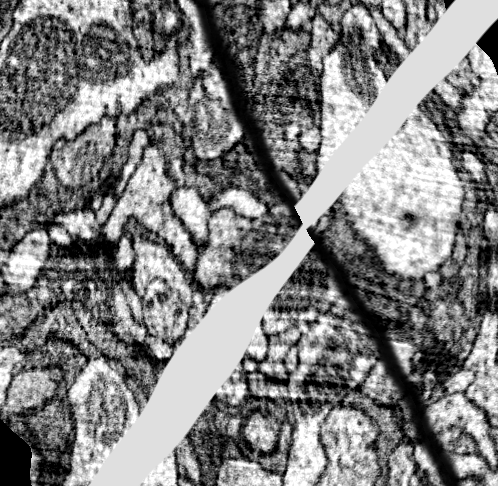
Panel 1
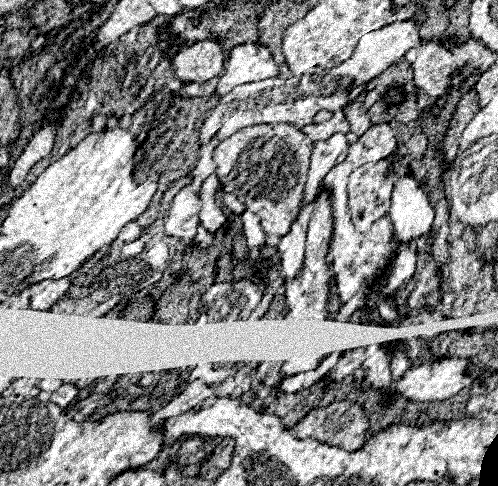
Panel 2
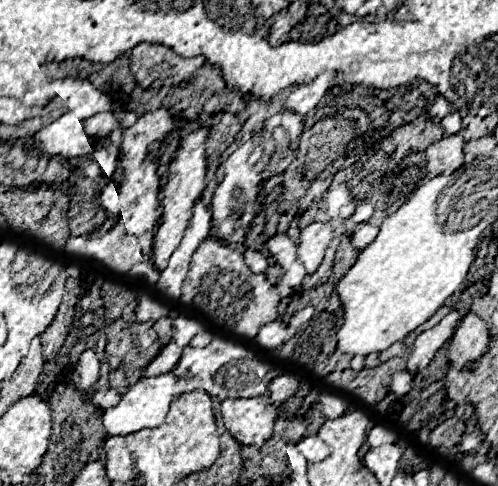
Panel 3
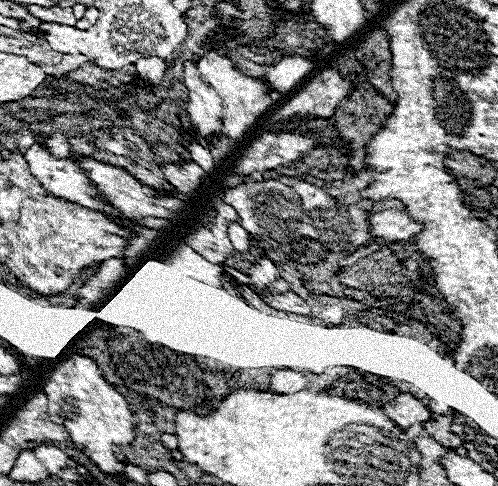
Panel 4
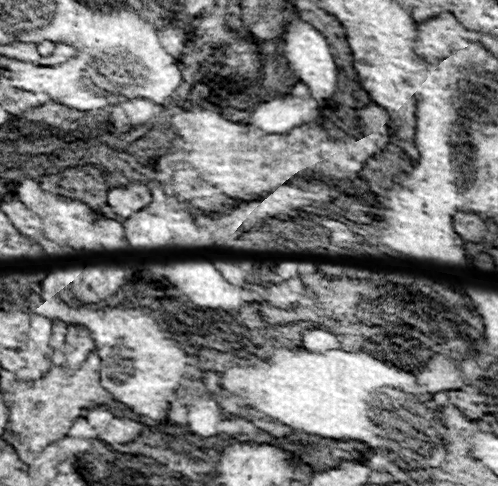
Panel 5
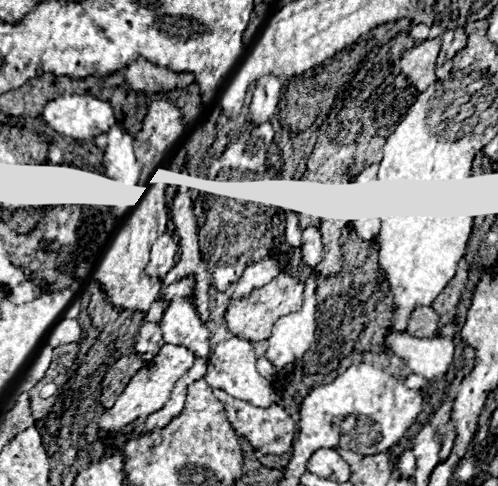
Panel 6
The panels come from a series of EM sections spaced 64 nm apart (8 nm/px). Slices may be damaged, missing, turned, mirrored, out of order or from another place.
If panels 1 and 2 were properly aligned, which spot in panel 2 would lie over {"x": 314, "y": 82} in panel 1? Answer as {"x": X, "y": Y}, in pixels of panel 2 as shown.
{"x": 82, "y": 265}

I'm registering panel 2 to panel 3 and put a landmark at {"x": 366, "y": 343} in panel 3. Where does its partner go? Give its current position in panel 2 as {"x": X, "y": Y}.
{"x": 101, "y": 149}

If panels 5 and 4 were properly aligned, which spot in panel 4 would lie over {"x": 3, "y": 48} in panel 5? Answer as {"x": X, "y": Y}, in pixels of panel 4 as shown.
{"x": 46, "y": 14}

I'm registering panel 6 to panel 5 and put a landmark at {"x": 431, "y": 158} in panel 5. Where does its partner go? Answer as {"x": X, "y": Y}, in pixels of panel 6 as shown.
{"x": 196, "y": 61}

